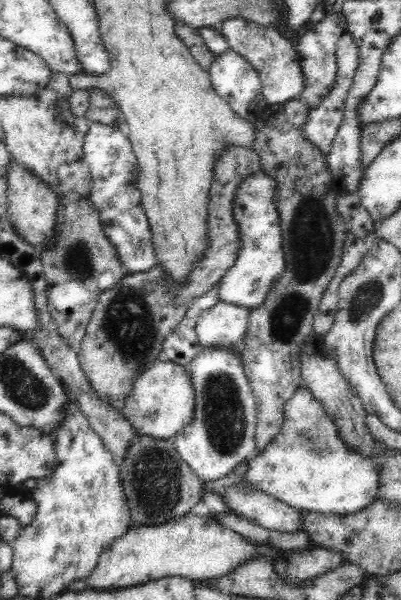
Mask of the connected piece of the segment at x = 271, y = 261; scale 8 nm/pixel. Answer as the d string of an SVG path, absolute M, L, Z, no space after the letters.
M252 174L244 177L236 190L233 220L237 224L240 250L234 264L226 269L215 287L218 300L248 310L260 308L271 284L284 272L284 252L282 251L282 227L277 212L275 195L276 180L267 174Z

